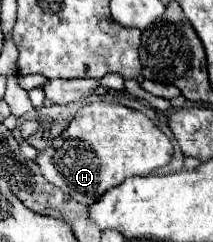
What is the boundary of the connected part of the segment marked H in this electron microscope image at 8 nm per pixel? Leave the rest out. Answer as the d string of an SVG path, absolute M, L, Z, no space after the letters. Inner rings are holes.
M94 101L84 105L68 129L64 129L48 149L38 153L36 163L52 185L60 187L82 205L92 205L110 187L132 175L150 175L172 161L170 139L140 111L118 103Z

